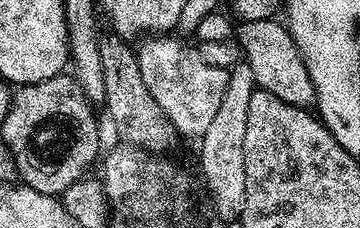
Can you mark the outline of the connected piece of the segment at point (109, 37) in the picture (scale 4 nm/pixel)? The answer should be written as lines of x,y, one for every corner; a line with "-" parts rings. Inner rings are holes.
106,31
99,39
99,58
103,62
103,90
105,98
103,109
109,115
113,128
122,137
124,143
141,148
150,154
161,154
173,144
175,129
167,114
163,114
163,106
155,102
151,90
147,90
147,82
143,82
143,74
139,71
139,62
134,45
126,37
116,32

